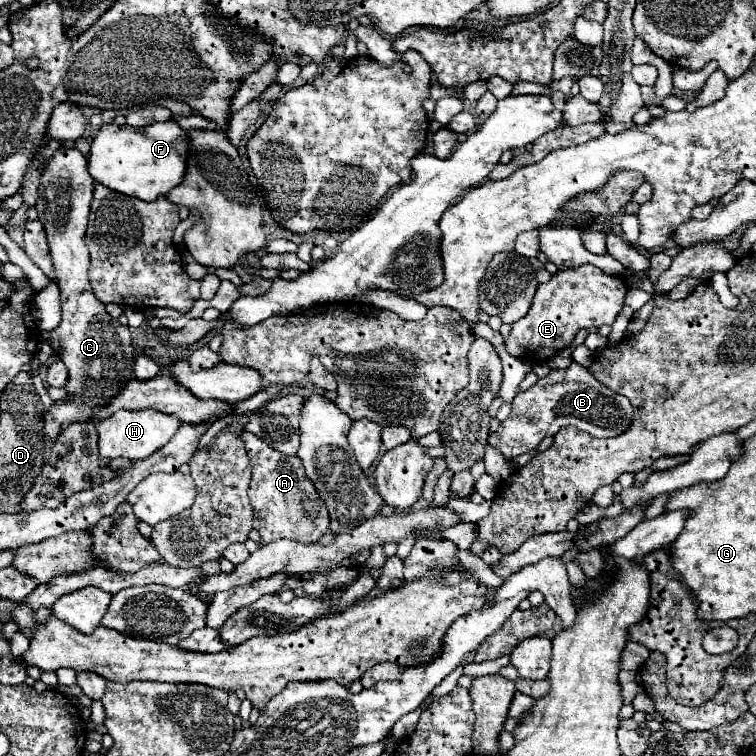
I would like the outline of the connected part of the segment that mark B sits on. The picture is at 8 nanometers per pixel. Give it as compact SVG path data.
M573 361L567 369L551 369L551 373L541 377L531 389L517 393L511 405L511 417L507 417L499 429L489 435L489 445L501 451L507 461L513 461L523 453L535 451L545 437L555 435L563 427L573 425L593 437L605 437L605 431L613 431L609 437L615 437L619 431L627 431L631 421L631 401L595 381L587 367Z

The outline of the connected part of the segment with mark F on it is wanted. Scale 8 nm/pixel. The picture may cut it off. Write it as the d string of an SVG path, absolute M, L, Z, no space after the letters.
M173 119L147 127L129 127L107 123L91 143L89 173L97 183L107 185L141 201L155 201L179 185L187 173L189 135Z

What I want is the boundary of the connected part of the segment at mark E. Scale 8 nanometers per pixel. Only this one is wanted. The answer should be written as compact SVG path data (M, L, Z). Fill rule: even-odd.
M581 265L577 269L557 271L547 283L537 287L529 313L513 323L513 329L505 341L509 355L537 363L555 357L567 349L579 329L597 329L601 325L613 325L615 317L625 305L629 287L623 277L607 275L595 265Z

